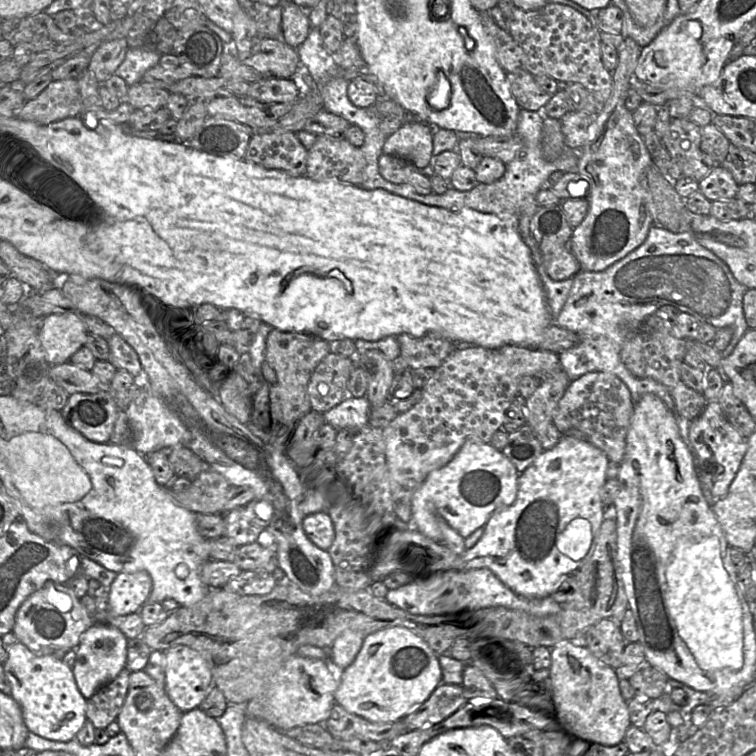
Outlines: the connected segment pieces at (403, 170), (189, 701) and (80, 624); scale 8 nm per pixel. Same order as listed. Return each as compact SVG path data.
M382 153L378 168L381 176L391 183L410 184L421 195L433 193L430 179L405 159Z
M175 645L164 652L165 691L183 713L201 705L213 685L205 659L186 645Z
M53 582L47 583L22 603L16 613L12 632L33 653L45 647L76 649L91 623L91 617L73 591L66 584Z

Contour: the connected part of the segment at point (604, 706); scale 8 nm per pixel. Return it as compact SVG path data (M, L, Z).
M582 639L562 640L551 648L553 677L552 729L570 740L615 744L625 738L630 722L628 701L621 694L615 669L598 659Z

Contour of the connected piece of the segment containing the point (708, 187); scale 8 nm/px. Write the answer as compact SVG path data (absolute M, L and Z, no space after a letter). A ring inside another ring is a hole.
M716 165L699 181L699 191L711 202L735 198L738 186L732 174L721 165Z

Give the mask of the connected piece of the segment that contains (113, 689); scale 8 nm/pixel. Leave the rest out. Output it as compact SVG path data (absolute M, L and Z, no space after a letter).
M127 668L122 669L114 680L87 699L86 717L95 728L105 729L116 721L126 699L130 673Z

